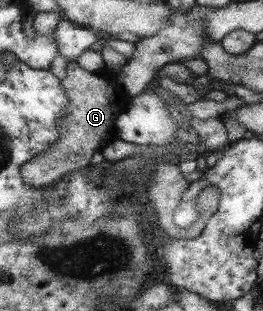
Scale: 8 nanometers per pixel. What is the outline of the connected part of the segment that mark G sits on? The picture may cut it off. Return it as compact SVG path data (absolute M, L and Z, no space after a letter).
M71 61L69 76L63 81L68 88L71 104L60 118L61 139L22 167L22 176L30 187L51 186L72 171L87 169L92 165L95 153L116 138L118 119L128 110L133 99L113 73L87 70L82 62Z

